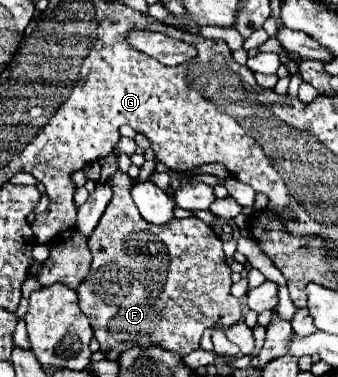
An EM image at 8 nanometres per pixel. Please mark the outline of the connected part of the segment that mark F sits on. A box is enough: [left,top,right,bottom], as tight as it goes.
[77,171,243,359]

